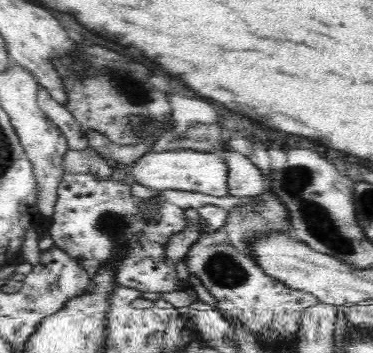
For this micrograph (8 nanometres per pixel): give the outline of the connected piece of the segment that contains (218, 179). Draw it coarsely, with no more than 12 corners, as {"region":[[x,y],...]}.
{"region":[[151,151],[127,165],[147,188],[229,195],[221,155]]}

